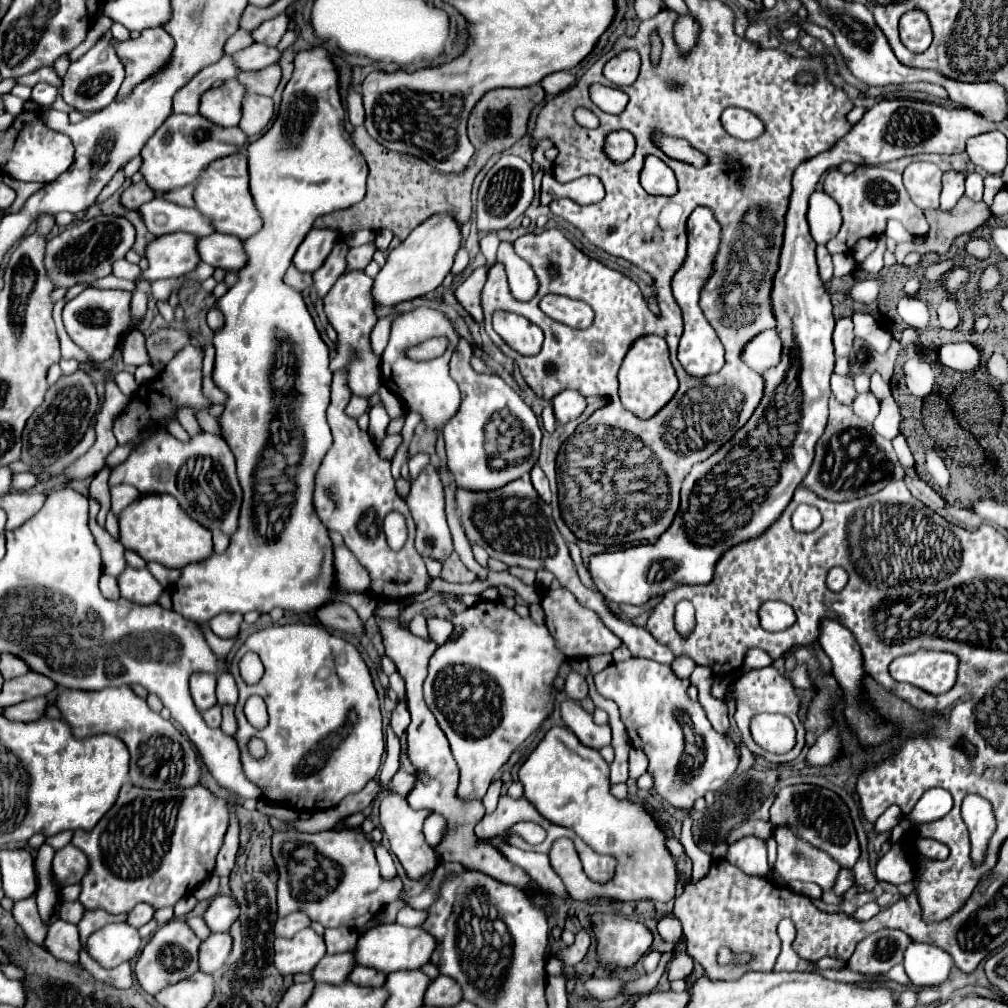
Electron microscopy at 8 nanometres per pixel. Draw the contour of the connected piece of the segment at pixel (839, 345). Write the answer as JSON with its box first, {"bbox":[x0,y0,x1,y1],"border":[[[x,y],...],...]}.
{"bbox":[834,317,854,357],"border":[[[842,317],[836,321],[834,329],[834,347],[836,347],[836,357],[844,357],[852,351],[854,343],[854,333],[852,333],[852,319]]]}

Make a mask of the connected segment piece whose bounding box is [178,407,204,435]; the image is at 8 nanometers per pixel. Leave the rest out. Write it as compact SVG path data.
M188 407L178 411L178 421L180 421L180 425L182 425L190 435L198 435L200 431L204 433L204 429L198 425L198 421L196 421L196 417L194 417L192 409L188 409Z

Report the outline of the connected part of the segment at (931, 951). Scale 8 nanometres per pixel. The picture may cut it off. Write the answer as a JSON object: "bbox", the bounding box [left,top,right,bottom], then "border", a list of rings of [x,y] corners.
{"bbox":[904,941,952,987],"border":[[[912,941],[904,953],[904,967],[912,985],[934,987],[946,981],[952,957],[936,945]]]}

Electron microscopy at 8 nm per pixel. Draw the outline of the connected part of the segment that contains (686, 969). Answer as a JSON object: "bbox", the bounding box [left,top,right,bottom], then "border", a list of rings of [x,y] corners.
{"bbox":[666,943,694,981],"border":[[[676,943],[674,951],[676,951],[676,955],[672,957],[672,961],[668,963],[668,969],[666,969],[670,981],[684,979],[694,969],[694,959],[686,953],[686,943]]]}

